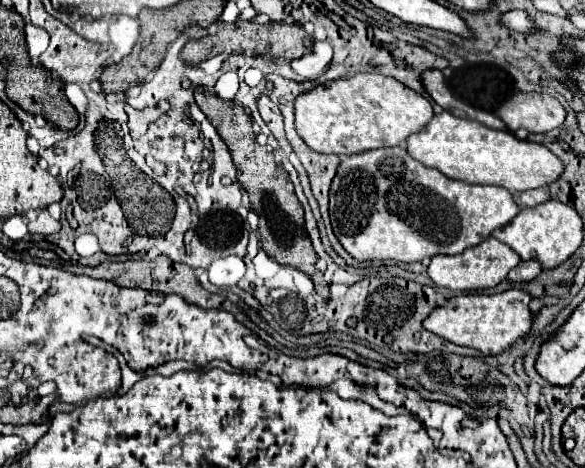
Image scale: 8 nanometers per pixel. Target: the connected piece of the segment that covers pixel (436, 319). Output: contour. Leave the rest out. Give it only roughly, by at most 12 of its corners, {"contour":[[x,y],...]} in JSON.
{"contour":[[521,289],[455,295],[423,327],[497,355],[529,333]]}

